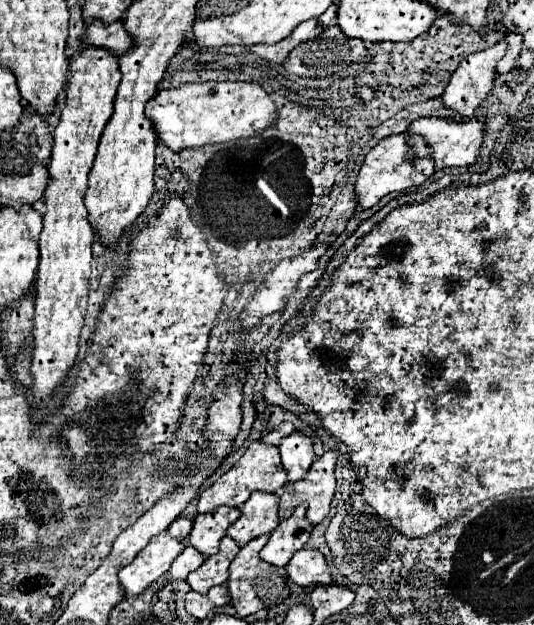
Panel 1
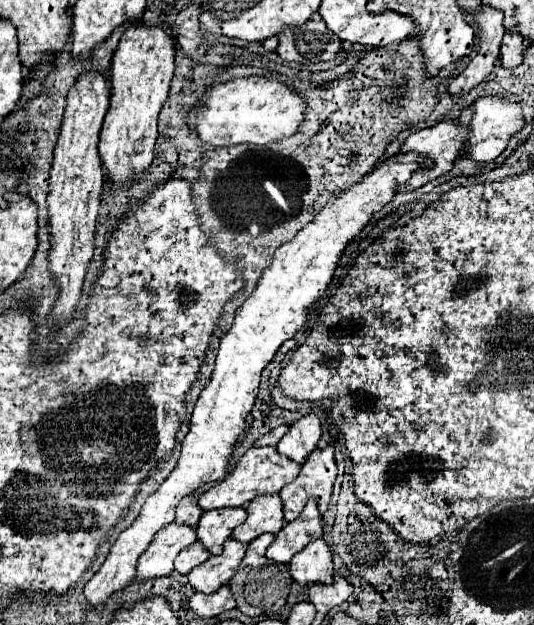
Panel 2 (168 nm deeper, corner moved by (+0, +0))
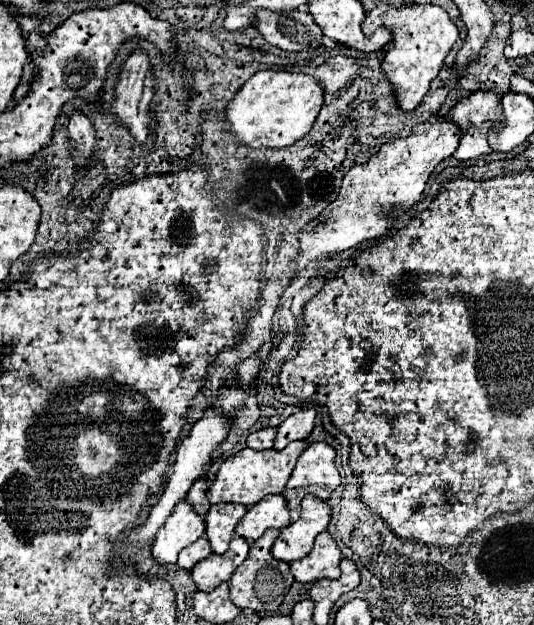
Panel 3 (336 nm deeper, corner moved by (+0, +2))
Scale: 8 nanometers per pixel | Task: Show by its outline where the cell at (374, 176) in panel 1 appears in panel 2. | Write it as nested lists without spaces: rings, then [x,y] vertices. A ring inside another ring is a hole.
[[[443,120],[435,126],[423,128],[413,132],[403,144],[401,154],[415,152],[429,160],[429,164],[419,166],[419,170],[413,172],[411,180],[403,186],[399,186],[399,192],[411,192],[441,174],[449,172],[453,168],[453,162],[459,158],[459,150],[463,150],[463,138],[461,138],[463,126],[459,126],[455,120]]]

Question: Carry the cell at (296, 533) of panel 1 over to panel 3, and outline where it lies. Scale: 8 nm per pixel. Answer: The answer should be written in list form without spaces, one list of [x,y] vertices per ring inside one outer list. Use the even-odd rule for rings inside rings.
[[[307,494],[301,502],[301,518],[281,530],[273,544],[273,556],[283,562],[305,558],[315,542],[315,536],[327,530],[331,520],[331,506],[313,494]]]

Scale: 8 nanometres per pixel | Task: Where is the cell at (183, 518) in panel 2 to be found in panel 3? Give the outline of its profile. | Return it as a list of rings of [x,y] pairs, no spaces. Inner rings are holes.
[[[201,476],[193,486],[191,486],[191,490],[189,490],[189,494],[187,494],[187,500],[193,504],[193,508],[195,508],[195,512],[197,514],[207,514],[207,510],[209,510],[209,500],[207,500],[207,490],[209,490],[209,484],[207,484],[209,480],[207,480],[207,476]]]

